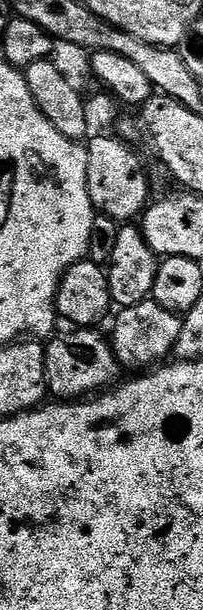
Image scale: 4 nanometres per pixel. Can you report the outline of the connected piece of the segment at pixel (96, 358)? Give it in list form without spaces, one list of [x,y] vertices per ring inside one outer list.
[[[91,327],[69,329],[66,335],[54,334],[45,343],[45,386],[50,396],[61,401],[73,401],[104,392],[118,382],[117,354],[113,352],[112,342],[99,332]]]

